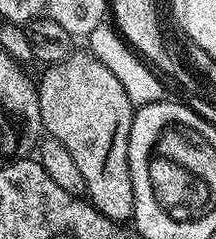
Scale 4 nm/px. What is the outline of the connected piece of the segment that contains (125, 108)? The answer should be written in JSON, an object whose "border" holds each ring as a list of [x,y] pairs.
{"border":[[[91,55],[85,57],[72,56],[59,64],[50,64],[44,70],[47,75],[47,87],[39,87],[39,91],[47,91],[47,95],[38,92],[39,107],[41,108],[42,126],[51,123],[55,127],[52,140],[61,144],[69,152],[81,181],[85,184],[84,192],[87,199],[103,215],[118,223],[125,223],[133,216],[133,184],[129,174],[129,136],[135,106],[127,99],[127,91],[103,63],[99,63]]]}

